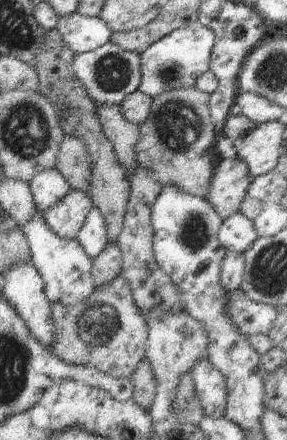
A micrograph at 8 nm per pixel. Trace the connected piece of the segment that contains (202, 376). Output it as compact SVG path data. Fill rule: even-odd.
M200 359L191 371L202 409L208 417L220 419L226 415L228 391L223 373L209 360Z

